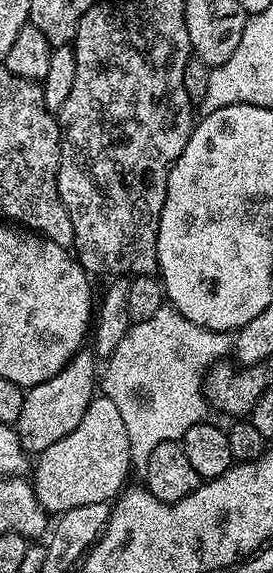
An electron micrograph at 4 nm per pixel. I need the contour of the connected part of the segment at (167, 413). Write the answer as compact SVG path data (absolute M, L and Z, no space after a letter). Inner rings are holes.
M164 307L153 319L136 321L111 354L107 370L101 373L102 396L117 403L125 431L129 435L131 459L145 467L153 447L166 441L182 442L185 431L204 420L209 402L205 396L205 373L208 363L218 362L232 352L230 332L205 329L185 321L174 307Z

